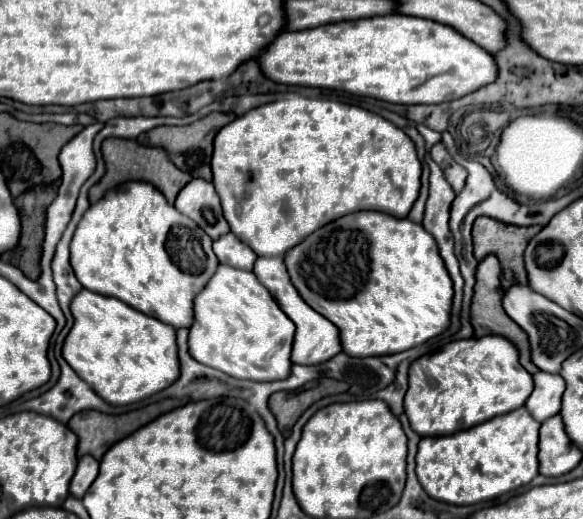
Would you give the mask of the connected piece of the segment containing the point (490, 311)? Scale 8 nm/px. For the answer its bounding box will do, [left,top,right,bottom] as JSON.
[471,255,539,373]

